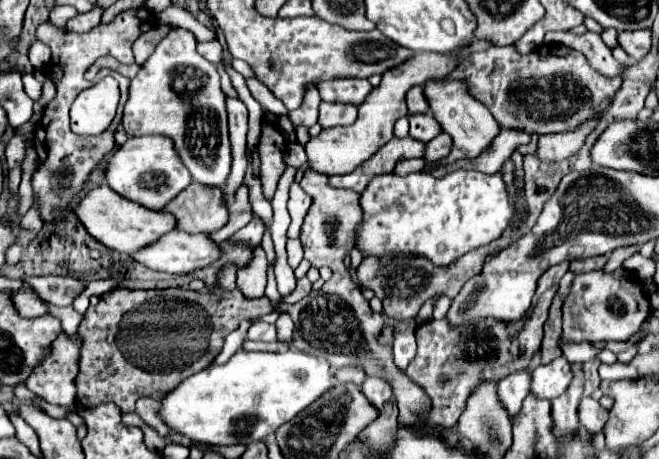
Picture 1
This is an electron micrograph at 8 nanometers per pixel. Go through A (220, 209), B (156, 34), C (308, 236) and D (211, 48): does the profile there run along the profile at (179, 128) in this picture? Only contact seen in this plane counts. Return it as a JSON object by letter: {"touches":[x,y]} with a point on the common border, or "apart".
{"A":{"touches":[207,184]},"B":{"touches":[156,45]},"C":"apart","D":{"touches":[203,56]}}

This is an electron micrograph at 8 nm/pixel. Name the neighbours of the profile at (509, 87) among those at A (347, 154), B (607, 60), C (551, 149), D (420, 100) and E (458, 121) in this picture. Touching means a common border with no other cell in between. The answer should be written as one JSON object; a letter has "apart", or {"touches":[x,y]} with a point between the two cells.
{"A":{"touches":[453,68]},"B":{"touches":[586,58]},"C":{"touches":[569,130]},"D":"apart","E":{"touches":[476,99]}}

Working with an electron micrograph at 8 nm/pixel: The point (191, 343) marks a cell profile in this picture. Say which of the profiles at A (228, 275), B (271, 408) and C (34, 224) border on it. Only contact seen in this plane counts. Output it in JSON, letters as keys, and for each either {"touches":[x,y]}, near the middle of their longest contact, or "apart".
{"A":{"touches":[228,289]},"B":{"touches":[183,380]},"C":"apart"}

